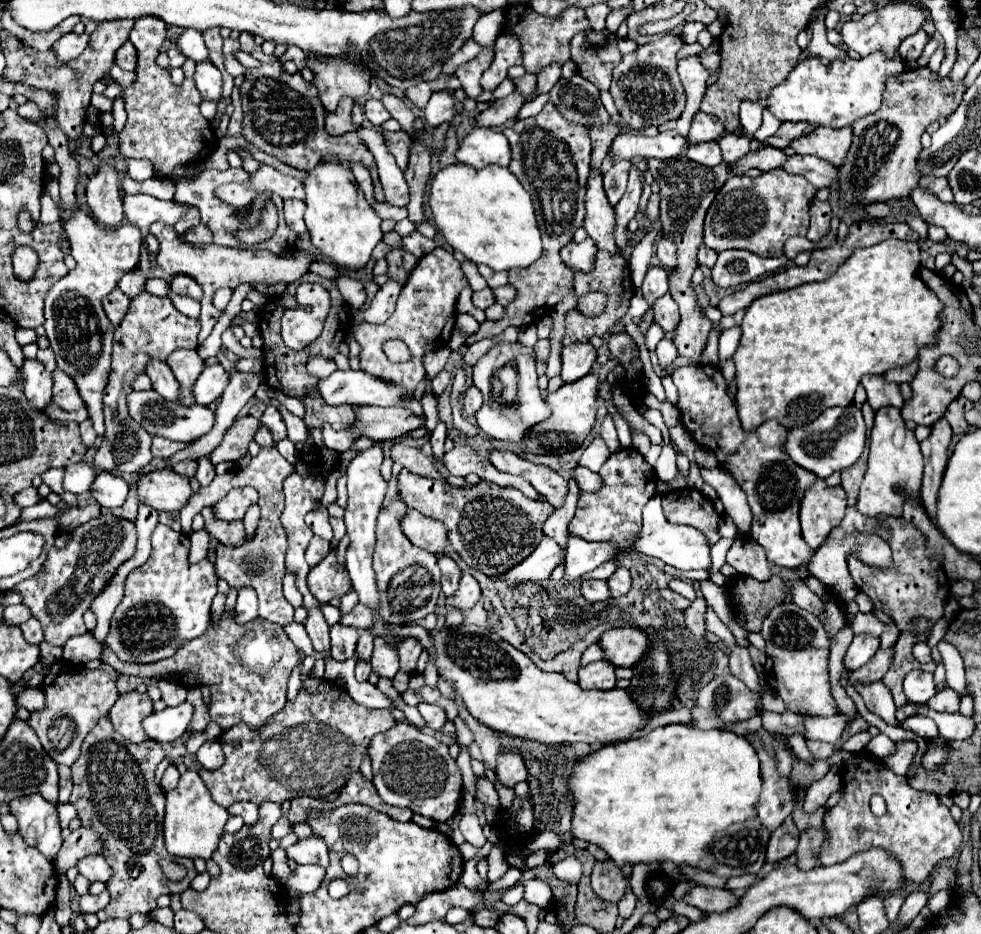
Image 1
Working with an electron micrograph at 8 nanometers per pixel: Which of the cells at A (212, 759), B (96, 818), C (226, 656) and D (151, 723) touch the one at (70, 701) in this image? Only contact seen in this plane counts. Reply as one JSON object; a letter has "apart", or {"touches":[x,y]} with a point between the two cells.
{"A":"apart","B":{"touches":[85,738]},"C":{"touches":[112,667]},"D":"apart"}

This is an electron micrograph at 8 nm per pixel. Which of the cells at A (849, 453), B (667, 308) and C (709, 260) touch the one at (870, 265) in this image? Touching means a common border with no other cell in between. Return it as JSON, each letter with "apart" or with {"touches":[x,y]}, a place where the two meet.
{"A":{"touches":[819,415]},"B":"apart","C":"apart"}

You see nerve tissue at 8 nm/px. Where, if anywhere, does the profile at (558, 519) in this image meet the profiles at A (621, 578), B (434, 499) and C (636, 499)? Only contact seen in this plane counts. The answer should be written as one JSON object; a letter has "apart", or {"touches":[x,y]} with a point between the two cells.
{"A":"apart","B":{"touches":[544,521]},"C":{"touches":[574,513]}}

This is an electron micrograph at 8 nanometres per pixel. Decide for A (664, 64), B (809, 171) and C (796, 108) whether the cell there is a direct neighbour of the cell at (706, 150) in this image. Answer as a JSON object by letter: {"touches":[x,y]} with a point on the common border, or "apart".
{"A":"apart","B":"apart","C":"apart"}

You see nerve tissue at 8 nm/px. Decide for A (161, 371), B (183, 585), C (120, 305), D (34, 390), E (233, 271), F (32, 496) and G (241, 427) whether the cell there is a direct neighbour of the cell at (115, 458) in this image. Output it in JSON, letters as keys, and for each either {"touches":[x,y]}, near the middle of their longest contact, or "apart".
{"A":{"touches":[150,359]},"B":"apart","C":{"touches":[125,314]},"D":"apart","E":{"touches":[199,330]},"F":"apart","G":"apart"}

